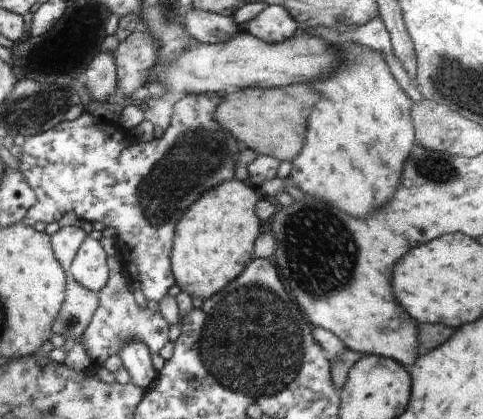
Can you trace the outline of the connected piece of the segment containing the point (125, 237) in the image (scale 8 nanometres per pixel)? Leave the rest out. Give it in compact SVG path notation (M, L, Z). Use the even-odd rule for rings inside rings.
M200 93L200 95L186 94L184 98L173 105L172 115L170 115L170 125L164 130L162 137L154 138L150 142L143 143L133 138L120 124L114 124L104 118L94 117L89 112L82 112L74 121L62 120L56 127L52 127L52 129L48 129L48 131L34 134L26 138L22 146L22 156L18 158L19 169L24 173L26 183L28 183L28 185L32 187L32 191L36 193L36 203L26 212L22 223L27 226L32 226L35 223L58 222L63 214L73 211L78 217L86 221L88 227L92 223L98 223L98 221L104 222L106 227L114 227L114 229L118 231L119 242L123 243L125 247L128 247L130 250L126 258L127 264L136 261L136 265L138 265L138 279L140 279L140 285L142 285L142 293L144 293L146 299L158 303L162 297L166 297L166 293L169 290L175 288L170 256L174 245L174 237L176 237L174 233L176 233L178 220L182 219L184 213L202 197L203 193L206 193L206 189L210 191L210 187L214 187L214 185L218 185L218 183L222 183L222 181L234 177L234 170L238 165L238 155L236 155L236 153L244 149L244 147L232 137L232 133L228 133L224 127L216 123L214 111L216 111L216 107L218 107L220 103L219 96L220 95L216 93Z

